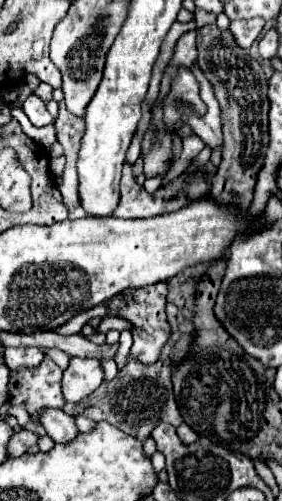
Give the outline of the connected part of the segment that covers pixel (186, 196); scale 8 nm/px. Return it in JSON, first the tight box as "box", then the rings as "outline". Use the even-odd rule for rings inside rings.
{"box":[114,165,208,219],"outline":[[[124,165],[122,171],[122,185],[120,185],[120,203],[118,209],[114,211],[114,217],[122,217],[122,219],[140,219],[140,217],[156,217],[162,213],[170,213],[170,211],[178,211],[182,207],[186,207],[188,203],[200,199],[204,193],[208,191],[208,179],[202,171],[198,171],[190,181],[186,181],[186,173],[180,175],[176,181],[172,181],[166,187],[160,187],[154,195],[146,193],[144,187],[140,187],[136,183],[136,177],[132,175],[132,165]]]}

